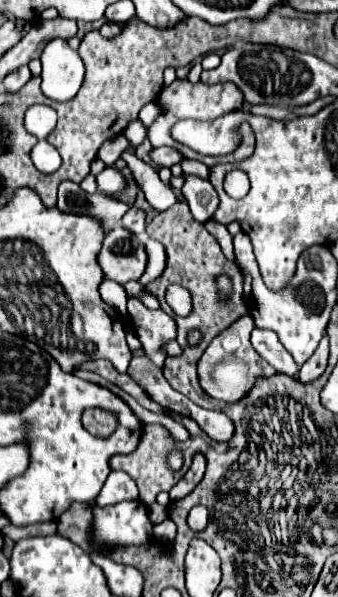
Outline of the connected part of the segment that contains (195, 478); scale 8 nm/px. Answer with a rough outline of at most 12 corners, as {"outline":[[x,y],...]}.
{"outline":[[196,453],[190,469],[170,489],[170,499],[178,501],[200,483],[206,465]]}

